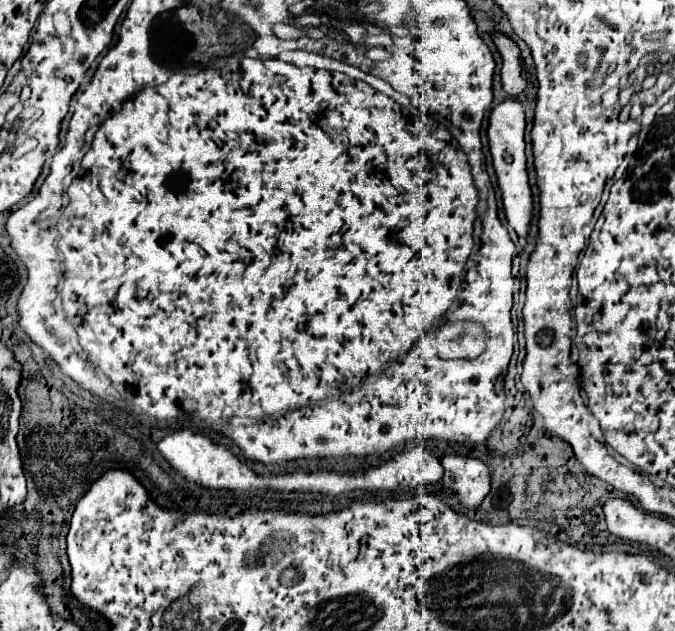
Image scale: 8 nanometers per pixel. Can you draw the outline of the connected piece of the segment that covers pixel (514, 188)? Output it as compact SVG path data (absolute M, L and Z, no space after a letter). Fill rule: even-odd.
M506 99L504 103L496 105L492 115L490 115L490 125L488 125L488 141L490 141L490 153L494 161L494 169L498 175L498 185L502 189L502 201L504 201L504 211L508 223L516 229L520 239L528 237L532 215L534 215L534 203L532 203L532 189L528 181L528 171L526 171L526 143L524 143L524 131L526 131L526 121L524 121L524 109L516 99Z

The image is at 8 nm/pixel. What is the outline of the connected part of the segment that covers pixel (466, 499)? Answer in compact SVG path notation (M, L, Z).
M446 455L442 457L442 465L444 487L452 489L464 507L480 507L480 503L490 491L488 467L478 459L462 455Z

